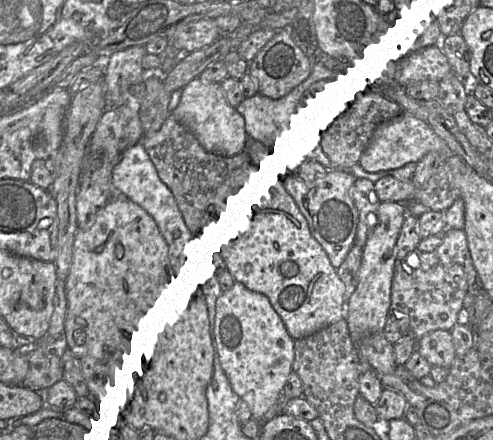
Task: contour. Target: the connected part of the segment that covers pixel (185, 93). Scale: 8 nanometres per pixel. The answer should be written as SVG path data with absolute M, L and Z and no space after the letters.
M199 78L191 81L182 89L181 101L172 114L209 152L222 157L234 157L245 152L249 138L245 120L243 115L229 104L221 84L201 81Z

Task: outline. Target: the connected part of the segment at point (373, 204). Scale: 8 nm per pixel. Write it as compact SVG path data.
M356 178L351 187L351 197L357 211L357 227L354 244L363 248L370 231L376 224L379 199L374 183L365 178Z

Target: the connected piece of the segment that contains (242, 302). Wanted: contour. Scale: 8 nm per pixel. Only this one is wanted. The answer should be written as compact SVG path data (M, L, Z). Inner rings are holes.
M236 281L215 292L208 318L220 365L233 391L247 402L252 418L259 423L280 399L292 371L294 339L268 298Z

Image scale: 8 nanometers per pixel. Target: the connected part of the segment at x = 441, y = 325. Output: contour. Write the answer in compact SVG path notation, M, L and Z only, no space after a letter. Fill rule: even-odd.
M446 228L443 242L435 250L422 252L415 249L402 260L396 260L390 312L409 319L410 330L416 341L436 329L450 331L463 318L463 300L468 289L477 284L477 279L465 231Z

